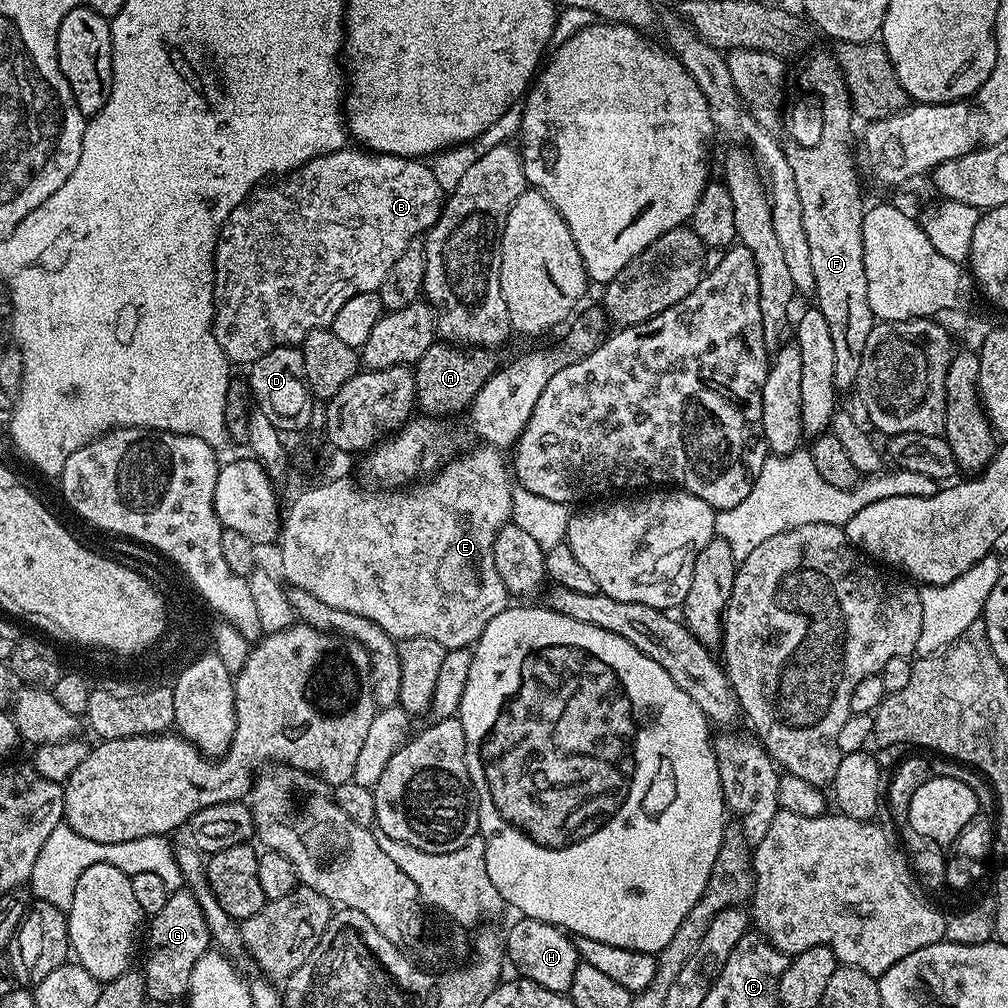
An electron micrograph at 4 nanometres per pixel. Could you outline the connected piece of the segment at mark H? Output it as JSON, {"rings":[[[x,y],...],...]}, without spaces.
{"rings":[[[529,916],[516,918],[509,926],[504,936],[504,946],[507,963],[511,967],[513,964],[523,979],[538,982],[538,986],[546,986],[546,990],[555,992],[568,993],[570,982],[574,982],[574,970],[582,962],[575,939],[565,929]]]}

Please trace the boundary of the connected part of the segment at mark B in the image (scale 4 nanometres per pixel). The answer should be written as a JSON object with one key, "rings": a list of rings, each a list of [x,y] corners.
{"rings":[[[345,146],[339,148],[337,152],[331,152],[325,156],[314,158],[310,162],[306,162],[302,167],[296,169],[295,172],[289,172],[283,178],[273,179],[271,182],[265,182],[249,192],[247,198],[241,202],[236,209],[226,218],[226,222],[220,228],[220,237],[216,239],[216,285],[214,286],[214,302],[216,303],[216,313],[212,319],[212,329],[218,338],[218,346],[222,346],[222,350],[226,354],[226,358],[233,365],[244,364],[243,366],[250,366],[258,358],[262,358],[262,354],[270,354],[270,350],[274,350],[283,344],[290,344],[293,346],[303,345],[305,338],[311,332],[319,328],[331,329],[332,323],[336,320],[338,310],[342,310],[342,306],[346,306],[346,302],[350,302],[350,298],[354,298],[360,292],[375,293],[382,286],[382,278],[386,278],[386,274],[390,274],[390,266],[394,266],[394,262],[398,262],[398,258],[402,258],[402,254],[410,246],[410,242],[414,242],[417,238],[423,237],[429,228],[433,228],[440,217],[440,210],[444,206],[446,199],[445,189],[440,189],[440,180],[427,168],[425,161],[420,158],[413,158],[410,156],[390,156],[387,154],[377,154],[367,150],[357,150],[352,146]]]}

